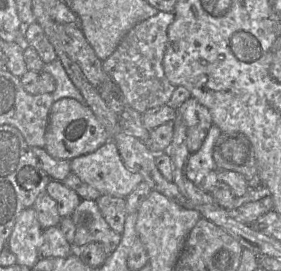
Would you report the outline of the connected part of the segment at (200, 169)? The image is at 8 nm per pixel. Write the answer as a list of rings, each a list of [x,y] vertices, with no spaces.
[[[213,123],[200,149],[191,153],[188,157],[186,176],[197,187],[201,185],[203,179],[211,170],[216,169],[213,147],[221,133],[219,127]]]

